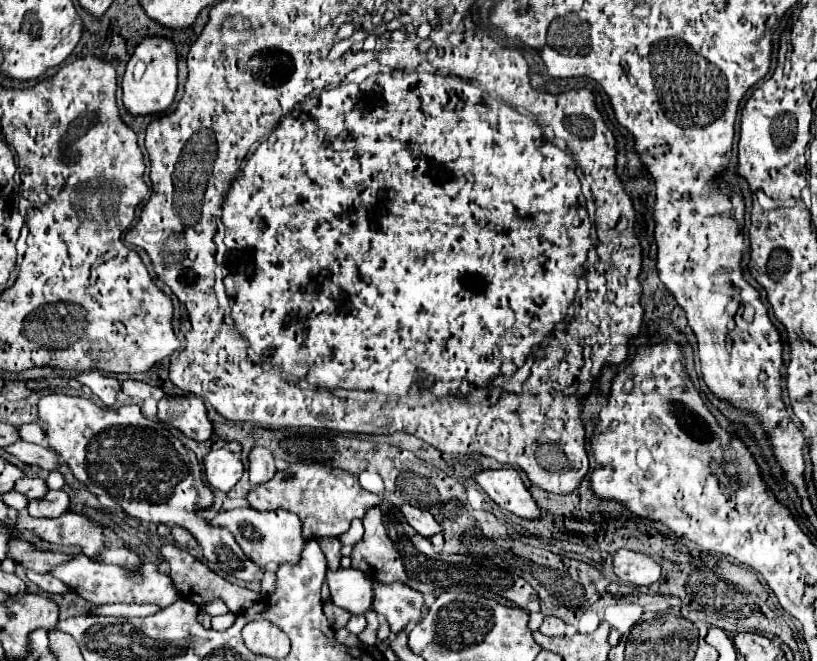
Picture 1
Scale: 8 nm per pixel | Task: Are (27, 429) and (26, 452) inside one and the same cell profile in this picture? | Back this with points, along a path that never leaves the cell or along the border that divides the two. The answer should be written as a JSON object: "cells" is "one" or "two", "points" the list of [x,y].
{"cells":"two","points":[[19,438],[22,438],[24,441],[27,442],[46,445]]}

